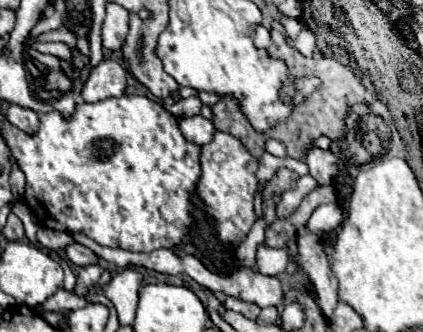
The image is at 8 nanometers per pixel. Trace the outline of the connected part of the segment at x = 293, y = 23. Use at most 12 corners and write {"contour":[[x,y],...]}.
{"contour":[[283,19],[285,35],[289,41],[297,37],[303,29],[299,19]]}

